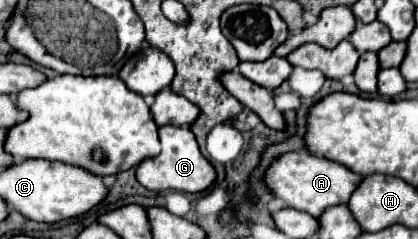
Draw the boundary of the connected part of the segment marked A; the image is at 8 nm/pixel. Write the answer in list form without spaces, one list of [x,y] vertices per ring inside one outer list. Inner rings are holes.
[[[289,152],[289,154],[279,156],[265,176],[265,182],[273,190],[275,198],[281,198],[287,202],[289,208],[307,212],[315,218],[319,218],[319,214],[323,214],[327,206],[347,204],[353,190],[359,186],[361,180],[363,180],[361,174],[351,172],[339,162],[331,162],[327,158],[319,158],[307,152]]]

